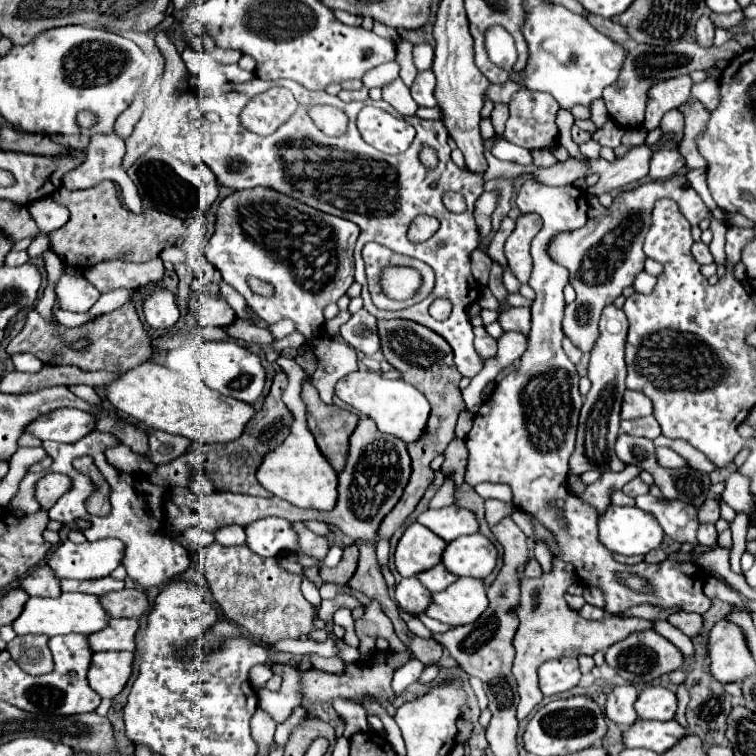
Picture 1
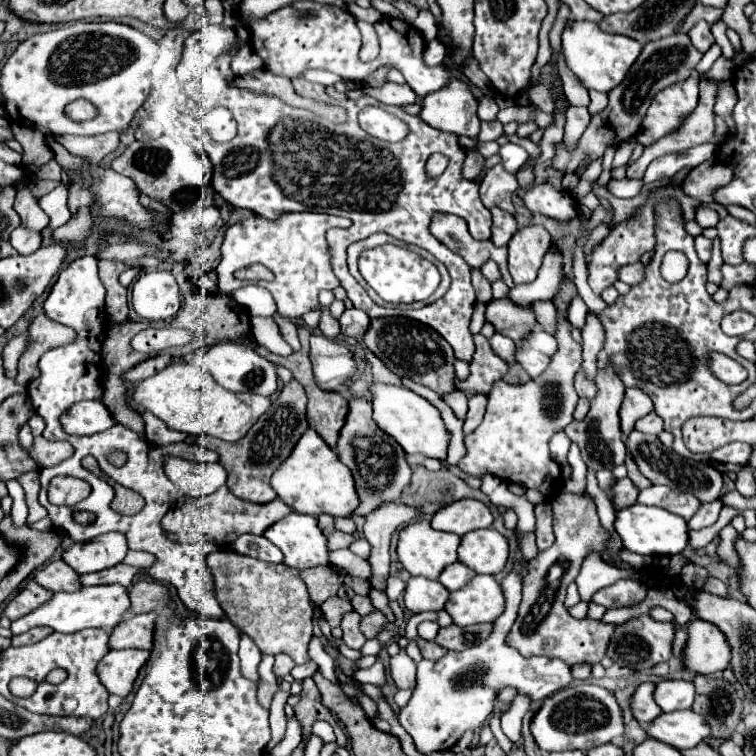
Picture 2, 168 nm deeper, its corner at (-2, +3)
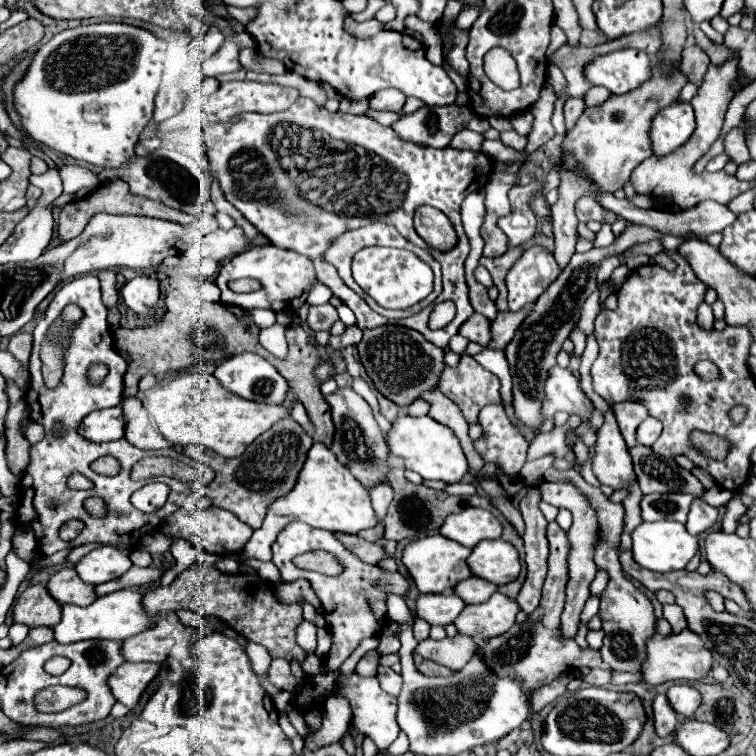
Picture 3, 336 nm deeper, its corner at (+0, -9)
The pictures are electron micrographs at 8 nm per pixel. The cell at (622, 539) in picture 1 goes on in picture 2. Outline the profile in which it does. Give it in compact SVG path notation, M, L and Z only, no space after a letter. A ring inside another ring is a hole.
M633 504L621 510L615 520L615 530L623 540L623 548L643 556L673 556L683 552L689 542L689 534L687 534L689 528L681 516L673 516L663 508L645 506L645 504Z

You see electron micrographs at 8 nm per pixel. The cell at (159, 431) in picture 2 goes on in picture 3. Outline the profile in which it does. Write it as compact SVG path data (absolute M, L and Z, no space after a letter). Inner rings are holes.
M139 398L133 400L125 400L123 404L123 416L125 416L125 438L141 448L141 450L159 450L159 448L171 448L171 444L151 428L149 420L147 420L147 412L141 406ZM129 416L131 416L131 424L129 424Z

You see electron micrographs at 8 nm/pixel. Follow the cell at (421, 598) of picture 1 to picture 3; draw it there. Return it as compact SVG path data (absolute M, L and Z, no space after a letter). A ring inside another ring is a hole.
M421 594L415 602L415 616L423 618L429 624L447 626L455 620L455 616L459 616L463 608L463 600L459 600L455 594Z

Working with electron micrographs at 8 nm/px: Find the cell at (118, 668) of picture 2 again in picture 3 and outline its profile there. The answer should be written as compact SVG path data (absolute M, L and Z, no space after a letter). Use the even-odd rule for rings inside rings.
M123 662L107 680L111 694L117 702L125 704L127 708L133 708L139 702L141 692L147 688L147 684L155 678L159 672L159 664L151 662Z

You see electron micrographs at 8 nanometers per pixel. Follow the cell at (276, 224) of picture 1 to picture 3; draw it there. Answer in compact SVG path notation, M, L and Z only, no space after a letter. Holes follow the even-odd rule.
M255 244L247 248L245 252L233 256L227 264L223 264L217 274L217 286L221 288L221 302L239 306L243 310L267 308L273 312L297 312L305 304L305 298L311 292L315 282L317 282L317 276L315 276L313 260L309 256L303 256L291 250L281 250L271 244ZM235 278L257 278L261 280L263 290L249 292L249 294L235 294L227 286L227 282Z

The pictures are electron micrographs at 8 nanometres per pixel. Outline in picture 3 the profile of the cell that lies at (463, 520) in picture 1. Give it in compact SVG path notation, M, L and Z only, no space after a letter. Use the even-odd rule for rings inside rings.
M463 508L463 512L447 516L439 534L449 540L455 540L467 548L473 548L479 540L499 538L501 530L503 528L501 528L499 520L489 510Z

